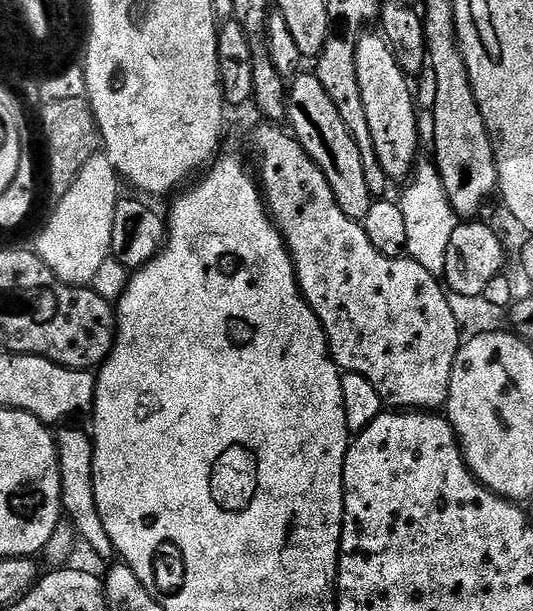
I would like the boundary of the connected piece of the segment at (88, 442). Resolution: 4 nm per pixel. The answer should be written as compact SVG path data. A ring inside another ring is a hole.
M71 427L60 428L55 437L55 446L59 452L59 466L61 467L61 503L66 520L75 530L78 540L82 544L84 541L97 556L114 558L116 551L113 547L113 539L109 539L109 531L105 531L105 523L101 523L101 515L97 511L97 499L93 495L93 451L95 450L95 443L92 434L88 430L86 433L83 429L67 428Z

